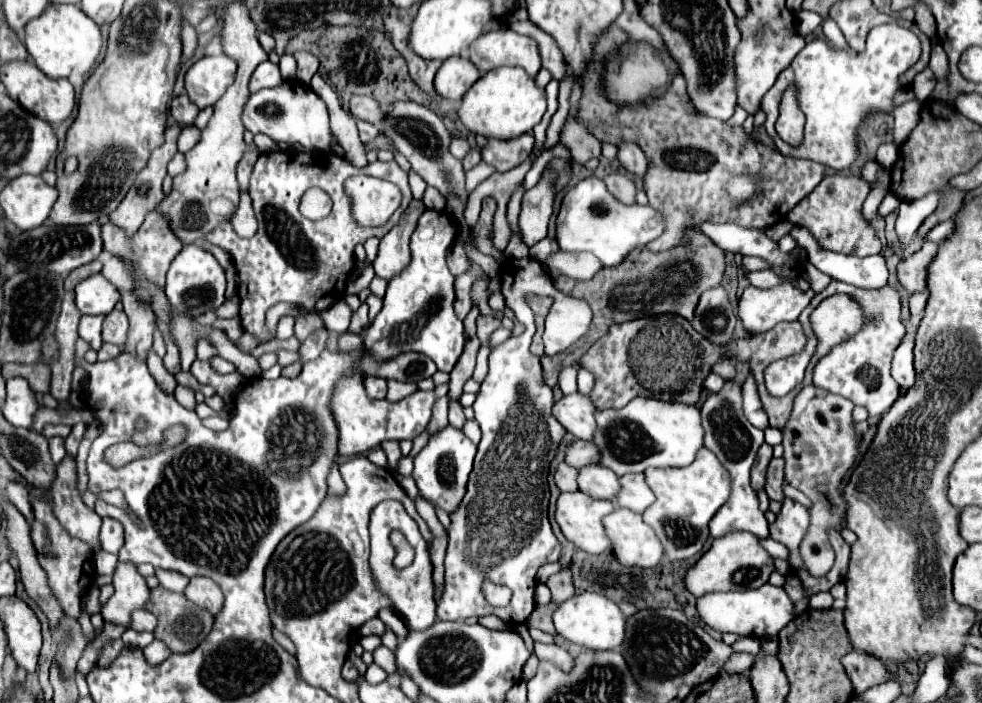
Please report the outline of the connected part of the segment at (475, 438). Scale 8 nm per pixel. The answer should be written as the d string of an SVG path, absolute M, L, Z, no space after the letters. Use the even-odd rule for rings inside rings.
M468 420L468 422L464 424L462 432L464 432L464 434L466 434L474 444L478 444L478 442L480 442L480 426L478 426L478 422L476 422L476 420Z

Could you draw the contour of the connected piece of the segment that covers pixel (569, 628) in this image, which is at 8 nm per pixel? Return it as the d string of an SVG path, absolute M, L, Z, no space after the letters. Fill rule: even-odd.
M584 592L566 600L558 606L552 620L558 634L590 650L614 650L622 646L622 638L626 636L626 616L618 608L618 604L596 592Z

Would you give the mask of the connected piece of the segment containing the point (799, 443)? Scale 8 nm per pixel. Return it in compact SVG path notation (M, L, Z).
M804 386L794 400L794 410L788 424L782 428L786 482L812 500L810 530L800 544L802 560L812 576L822 576L834 562L834 550L828 542L828 528L840 528L844 506L838 494L842 478L852 468L858 454L858 440L852 430L854 404L838 394L820 390L816 386Z

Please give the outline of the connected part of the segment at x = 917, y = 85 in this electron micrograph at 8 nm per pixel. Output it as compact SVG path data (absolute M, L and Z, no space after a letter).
M926 66L926 70L922 70L922 72L914 78L914 82L912 82L912 90L914 90L916 100L920 100L920 102L928 100L930 94L934 92L934 88L936 88L936 82L938 82L938 80L936 80L932 68Z

